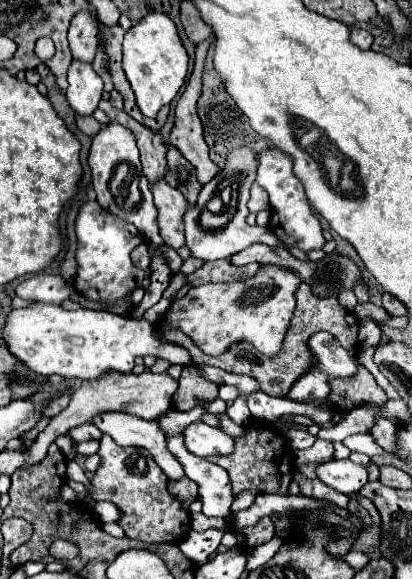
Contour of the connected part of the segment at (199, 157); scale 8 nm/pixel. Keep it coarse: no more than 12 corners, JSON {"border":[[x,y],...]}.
{"border":[[199,43],[195,69],[175,107],[167,145],[195,165],[201,185],[221,169],[209,159],[195,103],[201,93],[205,53]]}

